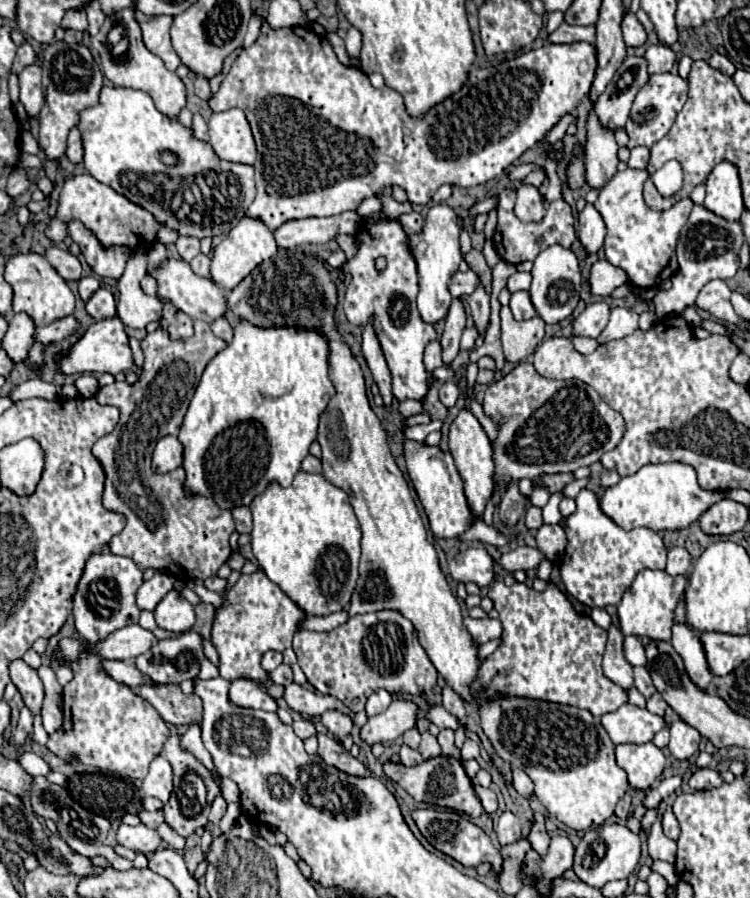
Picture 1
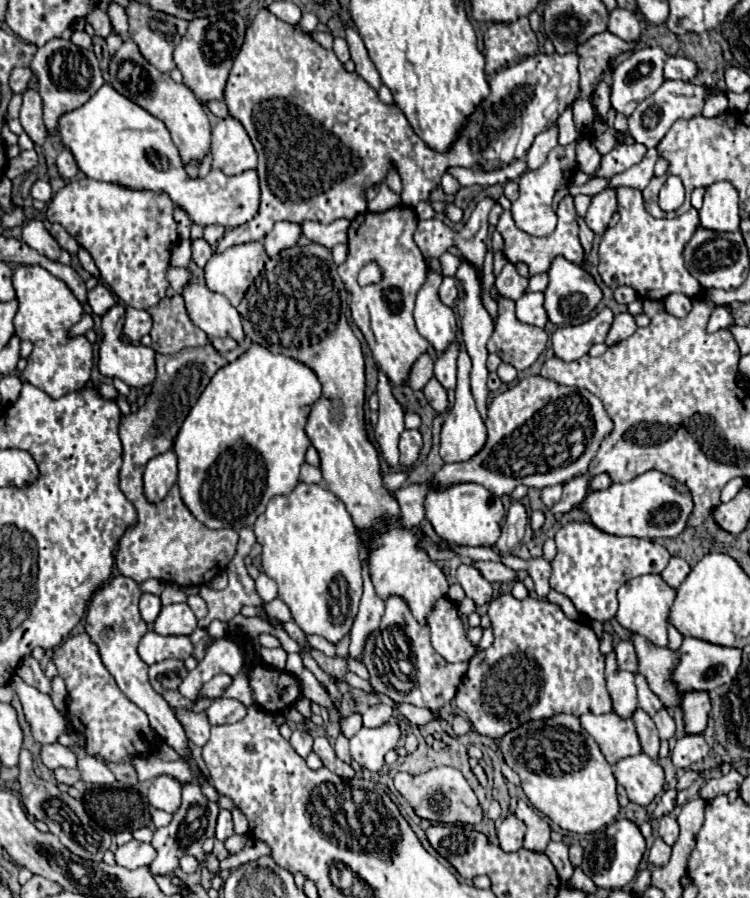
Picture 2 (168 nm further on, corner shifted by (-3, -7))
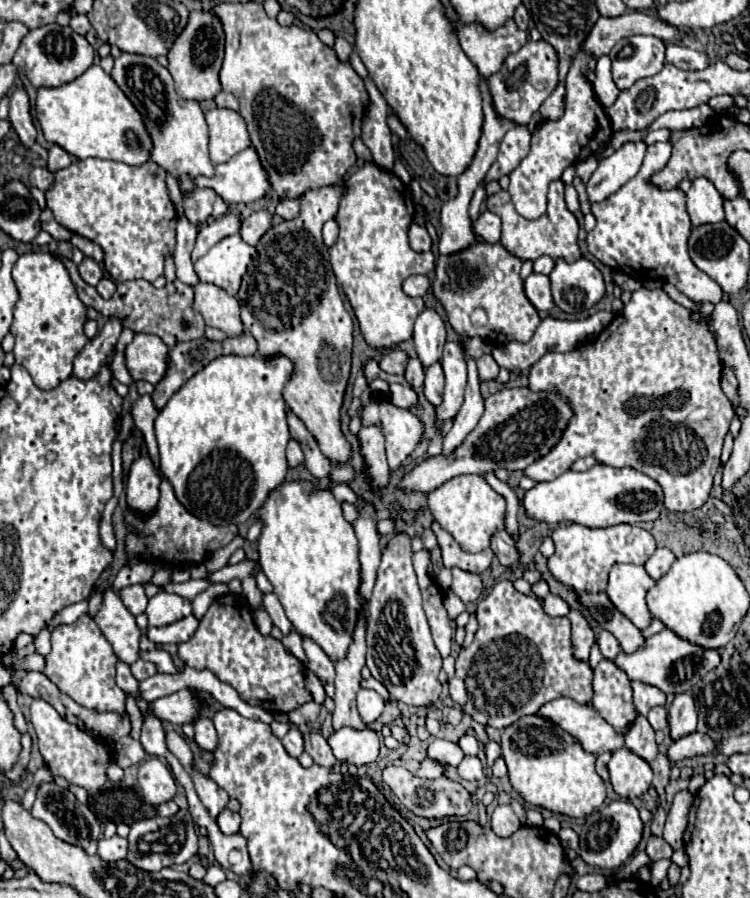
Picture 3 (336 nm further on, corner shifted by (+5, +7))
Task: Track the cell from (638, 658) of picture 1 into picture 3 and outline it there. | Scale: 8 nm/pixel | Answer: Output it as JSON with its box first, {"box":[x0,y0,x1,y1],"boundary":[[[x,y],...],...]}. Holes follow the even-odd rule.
{"box":[596,630,620,660],"boundary":[[[600,630],[596,642],[598,642],[598,648],[600,648],[602,656],[608,658],[608,660],[616,658],[616,654],[620,652],[620,644],[618,644],[618,640],[616,640],[610,632],[606,632],[606,630]]]}

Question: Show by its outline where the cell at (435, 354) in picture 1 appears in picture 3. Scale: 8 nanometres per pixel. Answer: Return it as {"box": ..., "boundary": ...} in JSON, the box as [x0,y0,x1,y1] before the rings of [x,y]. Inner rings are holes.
{"box":[378,350,408,376],"boundary":[[[392,350],[388,354],[384,354],[380,360],[378,360],[378,366],[388,372],[388,374],[398,374],[402,376],[404,374],[404,368],[406,368],[406,362],[408,362],[408,354],[402,352],[402,350]]]}

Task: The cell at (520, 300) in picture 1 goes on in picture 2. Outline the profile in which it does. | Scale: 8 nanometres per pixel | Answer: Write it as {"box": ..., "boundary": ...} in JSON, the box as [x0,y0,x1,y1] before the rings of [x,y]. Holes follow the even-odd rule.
{"box":[516,292,548,328],"boundary":[[[526,292],[522,294],[522,298],[516,302],[516,318],[524,324],[532,324],[538,328],[544,328],[544,324],[548,322],[546,312],[544,312],[544,294],[542,292]]]}

